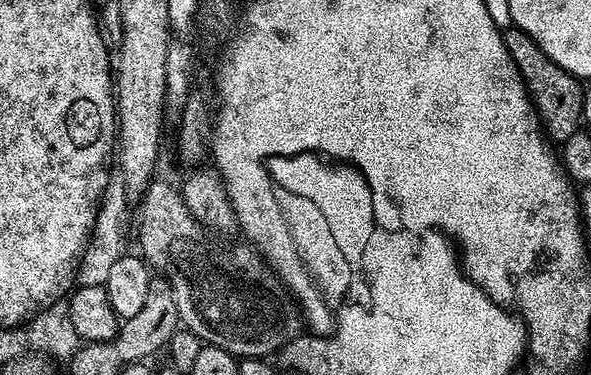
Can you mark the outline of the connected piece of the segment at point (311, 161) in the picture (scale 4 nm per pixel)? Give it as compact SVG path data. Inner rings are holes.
M293 153L290 157L271 157L268 171L277 177L280 184L295 192L313 198L328 217L331 235L345 257L355 257L363 243L371 239L382 226L373 218L373 196L375 190L361 174L361 170L348 163L334 163L320 153Z

